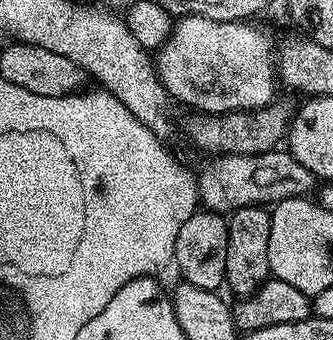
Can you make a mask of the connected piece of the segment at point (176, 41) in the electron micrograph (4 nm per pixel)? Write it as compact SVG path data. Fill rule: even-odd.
M184 16L175 23L170 37L156 52L158 81L167 93L182 104L187 104L198 114L225 114L228 112L253 112L256 108L268 108L275 103L276 48L274 40L258 22L212 21L200 16Z

